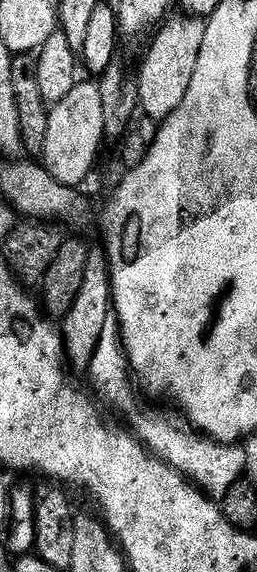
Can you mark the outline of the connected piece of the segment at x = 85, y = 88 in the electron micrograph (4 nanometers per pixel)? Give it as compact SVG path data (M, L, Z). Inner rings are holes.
M77 82L61 102L50 105L49 134L45 134L45 146L41 163L59 184L78 189L95 168L99 147L105 143L105 110L101 110L101 90L98 83Z

